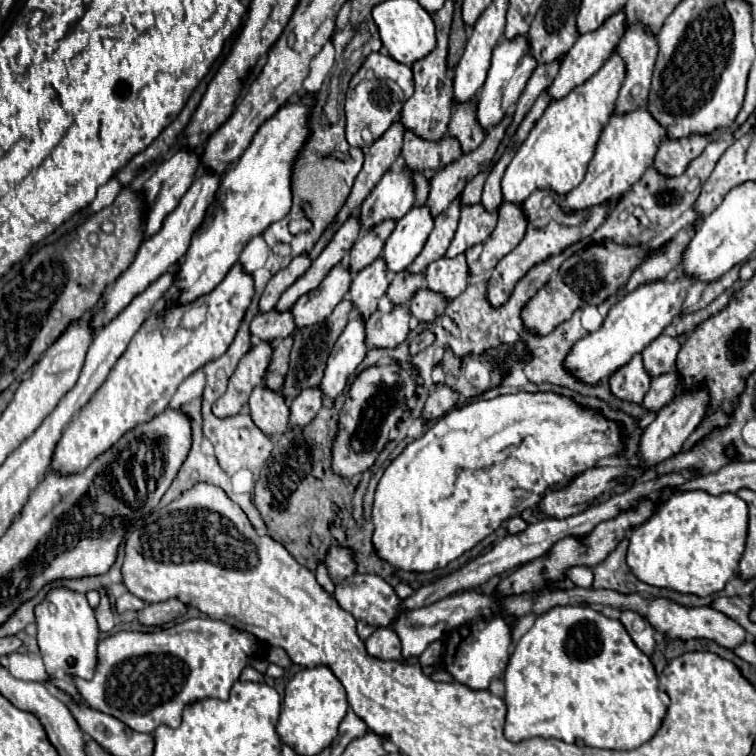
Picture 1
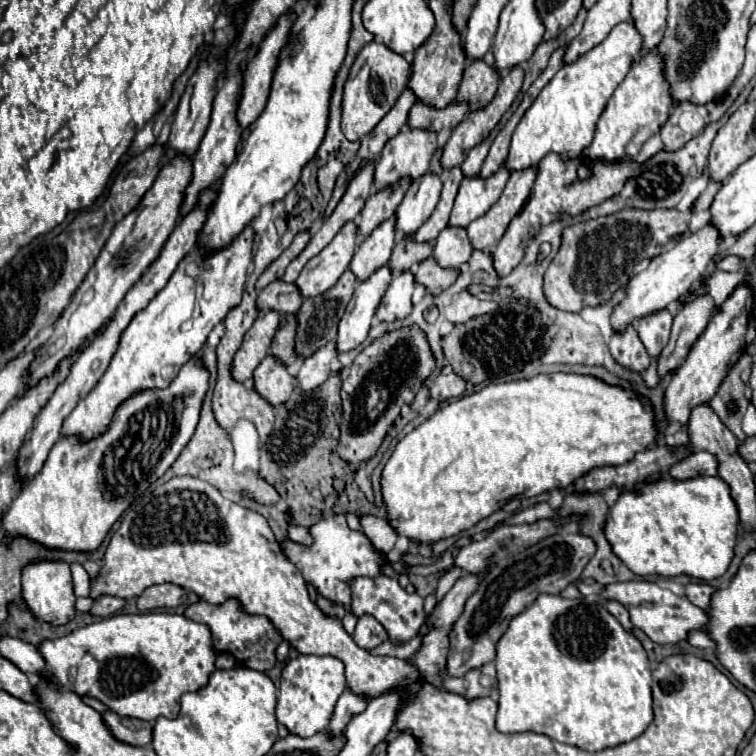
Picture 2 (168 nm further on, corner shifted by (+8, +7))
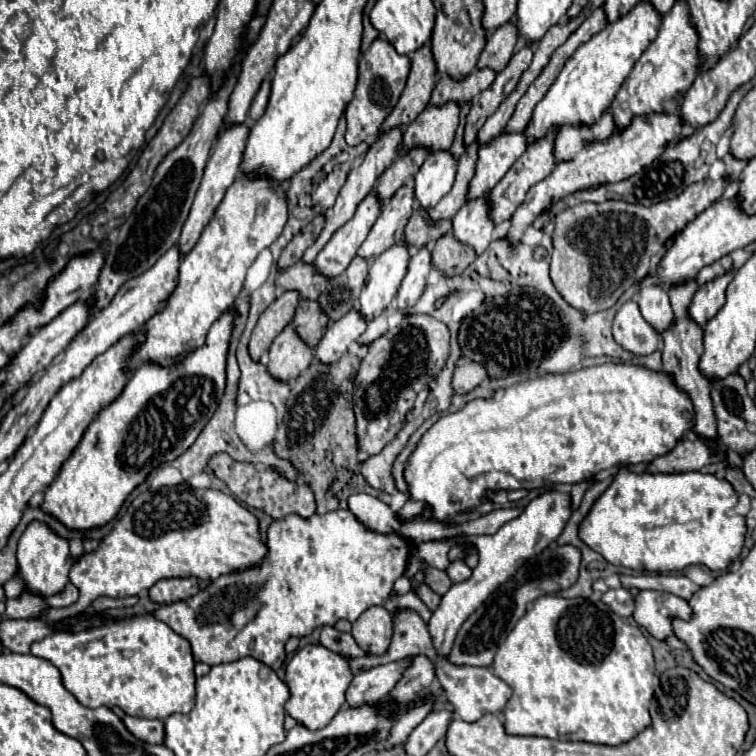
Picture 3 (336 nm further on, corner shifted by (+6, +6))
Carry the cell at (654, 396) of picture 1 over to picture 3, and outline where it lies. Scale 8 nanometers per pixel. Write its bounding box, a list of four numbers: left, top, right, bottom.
[687,271,733,327]

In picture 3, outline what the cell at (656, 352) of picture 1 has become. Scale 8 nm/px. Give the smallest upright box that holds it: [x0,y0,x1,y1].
[637,285,673,333]

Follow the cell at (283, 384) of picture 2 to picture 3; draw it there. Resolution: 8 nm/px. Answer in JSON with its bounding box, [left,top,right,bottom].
[267,327,313,381]

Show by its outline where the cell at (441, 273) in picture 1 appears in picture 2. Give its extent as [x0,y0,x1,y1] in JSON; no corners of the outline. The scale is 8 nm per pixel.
[433,226,473,268]

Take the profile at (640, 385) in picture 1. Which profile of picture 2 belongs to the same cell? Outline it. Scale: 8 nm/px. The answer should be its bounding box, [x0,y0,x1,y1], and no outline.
[609,326,651,372]

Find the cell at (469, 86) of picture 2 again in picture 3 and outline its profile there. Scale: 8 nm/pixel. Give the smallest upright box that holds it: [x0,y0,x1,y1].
[477,21,519,73]

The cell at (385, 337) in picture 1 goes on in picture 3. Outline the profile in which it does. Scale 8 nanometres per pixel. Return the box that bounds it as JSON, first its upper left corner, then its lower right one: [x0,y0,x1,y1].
[397,247,431,311]

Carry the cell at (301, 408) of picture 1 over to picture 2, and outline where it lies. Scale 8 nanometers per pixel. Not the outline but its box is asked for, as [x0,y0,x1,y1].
[297,342,337,392]

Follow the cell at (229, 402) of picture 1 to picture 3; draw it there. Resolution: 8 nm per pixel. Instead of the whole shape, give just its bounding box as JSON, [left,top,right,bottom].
[249,291,297,361]

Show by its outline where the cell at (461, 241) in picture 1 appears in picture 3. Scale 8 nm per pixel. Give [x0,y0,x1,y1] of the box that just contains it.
[467,133,527,203]

